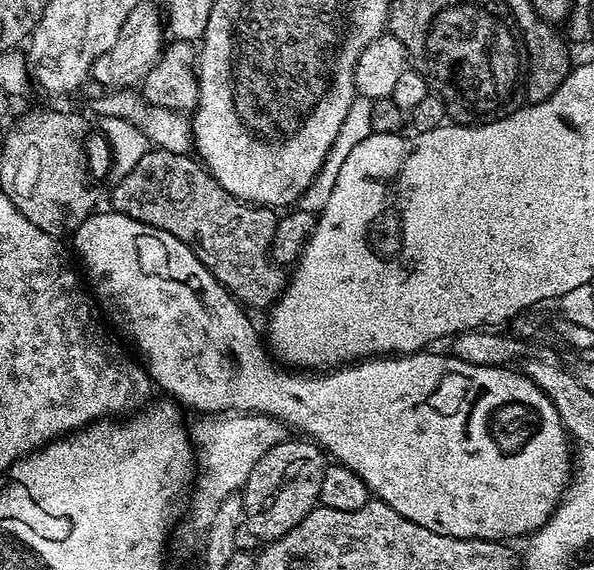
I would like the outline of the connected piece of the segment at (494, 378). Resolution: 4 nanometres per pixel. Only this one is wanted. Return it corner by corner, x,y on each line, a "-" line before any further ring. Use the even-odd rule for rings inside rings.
98,210
95,211
93,216
87,218
77,230
75,230
72,237
72,243
74,243
75,250
78,251
79,258
82,259
83,266
86,267
87,277
85,276
85,279
88,281
88,284
88,279
90,279
91,285
89,284
89,287
92,289
93,299
97,301
97,303
98,300
102,303
102,308
106,311
107,318
110,319
116,327
123,328
123,330
126,331
127,338
134,343
135,349
133,348
133,351
137,353
146,371
150,373
151,381
153,381
157,387
159,384
159,386
167,392
163,392
167,397
173,398
179,405
185,406
185,404
187,404
188,407
195,408
196,411
202,412
198,414
258,413
260,415
268,415
274,419
282,420
283,423
285,423
287,427
295,433
309,438
313,441
313,443
317,444
319,448
329,453
329,455
333,457
337,463
344,465
346,468
350,468
356,474
360,474
362,481
370,487
371,493
373,493
377,499
383,500
388,506
392,506
392,510
396,510
396,514
404,514
404,518
408,518
412,522
416,522
416,526
424,526
424,530
432,530
436,534
444,534
445,536
451,536
452,538
464,538
465,540
497,540
502,542
507,538
510,538
506,536
523,536
523,538
526,538
537,532
539,528
543,528
545,526
550,516
558,509
559,504
562,502
562,497
566,494
566,489
569,488
572,483
572,452
570,456
570,444
572,445
571,437
568,435
566,428
560,420
560,414
556,412
556,406
552,406
552,402
544,394
544,390
540,390
540,386
536,386
536,382
532,382
526,377
525,371
518,370
518,372
513,372
514,368
510,366
498,367
496,365
473,365
472,362
462,361
453,354
441,356
440,353
434,352
438,350
423,350
420,352
411,352
409,354
391,354
388,356
379,356
377,358
367,358
353,364
335,367
333,370
323,371
321,374
307,374
302,370
282,370
286,372
278,372
279,365
276,363
275,357
268,351
267,345
264,343
260,332
260,337
258,337
258,332
254,329
253,322
246,317
246,315
248,315
247,309
230,295
229,290
224,287
204,265
202,265
200,258
196,258
196,254
192,254
190,247
188,247
184,242
180,242
180,238
172,238
172,234
168,234
164,230
156,230
156,226
148,226
144,222
136,222
136,218
128,218
119,212
115,212
113,210
102,212
102,210

